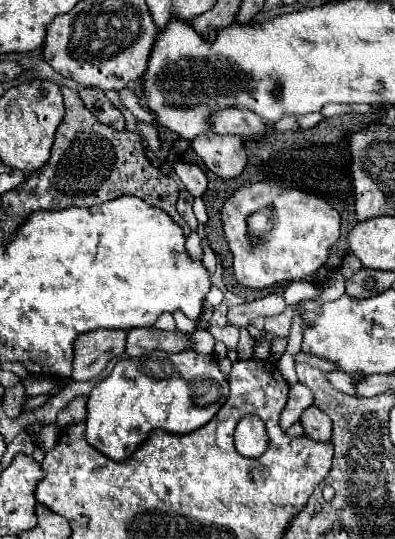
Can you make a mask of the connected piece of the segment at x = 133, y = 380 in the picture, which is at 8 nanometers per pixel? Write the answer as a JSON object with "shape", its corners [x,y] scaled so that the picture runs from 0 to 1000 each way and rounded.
{"shape":[[[392,649],[352,668],[311,664],[225,731],[215,816],[261,846],[306,857],[397,794],[428,805],[478,805],[519,790],[575,735],[580,712],[554,690],[544,660],[514,660],[489,649],[458,657]]]}

